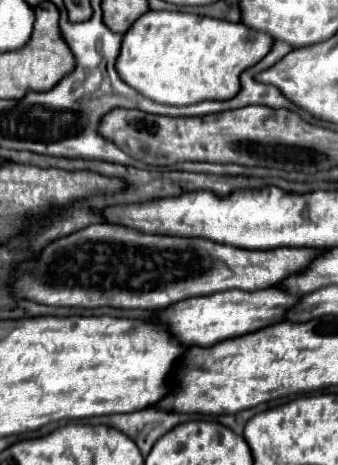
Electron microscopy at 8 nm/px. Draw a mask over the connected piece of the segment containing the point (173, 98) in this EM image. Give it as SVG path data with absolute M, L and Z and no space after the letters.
M148 10L122 36L116 70L128 86L158 104L186 106L200 100L228 100L240 90L240 74L262 60L270 46L268 34L248 30L244 24L186 12Z

